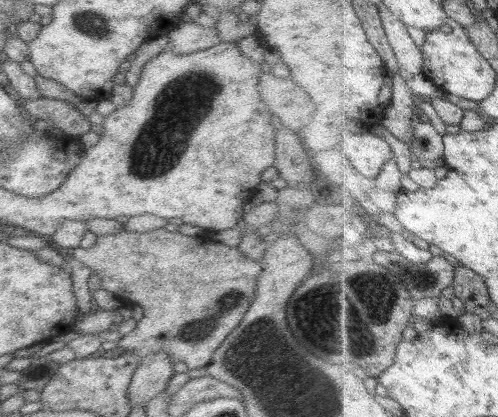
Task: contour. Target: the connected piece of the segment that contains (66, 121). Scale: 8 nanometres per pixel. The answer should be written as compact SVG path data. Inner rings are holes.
M40 96L35 100L21 100L19 108L24 114L57 124L64 135L72 138L80 137L89 131L90 122L87 117L67 101Z

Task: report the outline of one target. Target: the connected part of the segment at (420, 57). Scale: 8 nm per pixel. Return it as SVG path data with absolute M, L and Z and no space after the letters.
M381 4L381 16L385 32L403 73L411 73L413 76L423 73L424 54L411 38L408 26L399 18L395 18L395 14L391 14L391 10L385 4Z

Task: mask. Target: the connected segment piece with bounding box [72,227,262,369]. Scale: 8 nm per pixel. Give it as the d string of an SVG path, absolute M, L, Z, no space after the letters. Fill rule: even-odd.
M163 227L145 232L122 230L120 233L102 234L96 236L95 243L88 249L75 247L72 256L100 277L101 289L142 308L142 318L131 332L122 335L118 346L128 352L163 351L183 362L188 369L209 365L214 350L239 325L255 297L257 277L262 269L260 260L247 258L238 247L225 246L205 236L167 231Z

